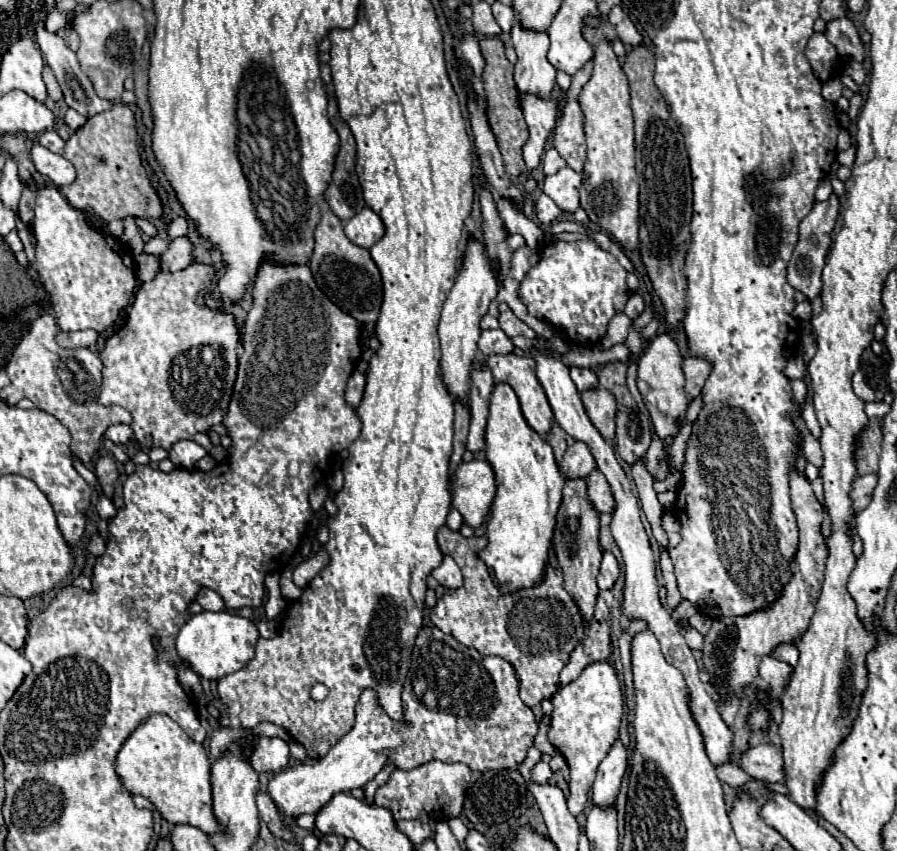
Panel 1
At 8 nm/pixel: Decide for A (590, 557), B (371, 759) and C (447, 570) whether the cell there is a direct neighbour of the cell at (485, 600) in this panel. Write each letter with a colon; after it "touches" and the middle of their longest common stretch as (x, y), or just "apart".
A: touches (572, 597)
B: touches (488, 655)
C: touches (457, 566)

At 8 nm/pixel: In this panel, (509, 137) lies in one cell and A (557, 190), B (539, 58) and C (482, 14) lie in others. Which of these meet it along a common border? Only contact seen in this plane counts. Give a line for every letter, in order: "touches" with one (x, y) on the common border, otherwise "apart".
A: apart
B: touches (515, 82)
C: touches (488, 36)

